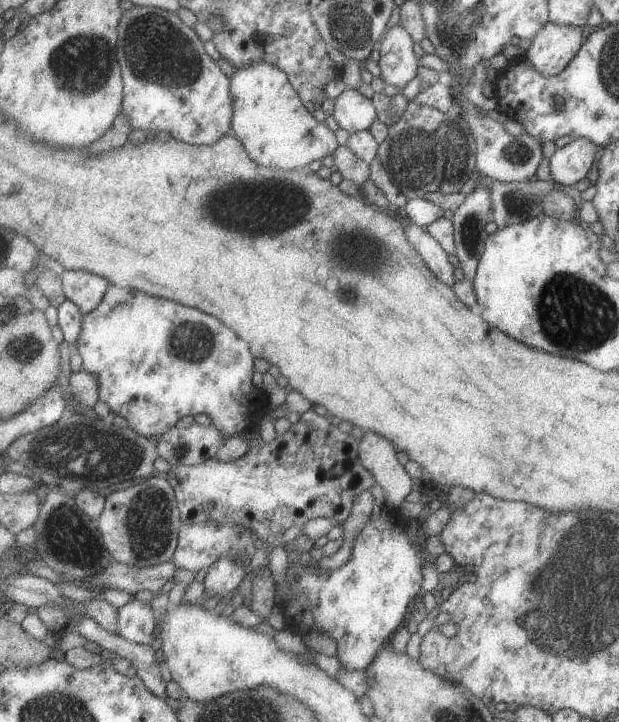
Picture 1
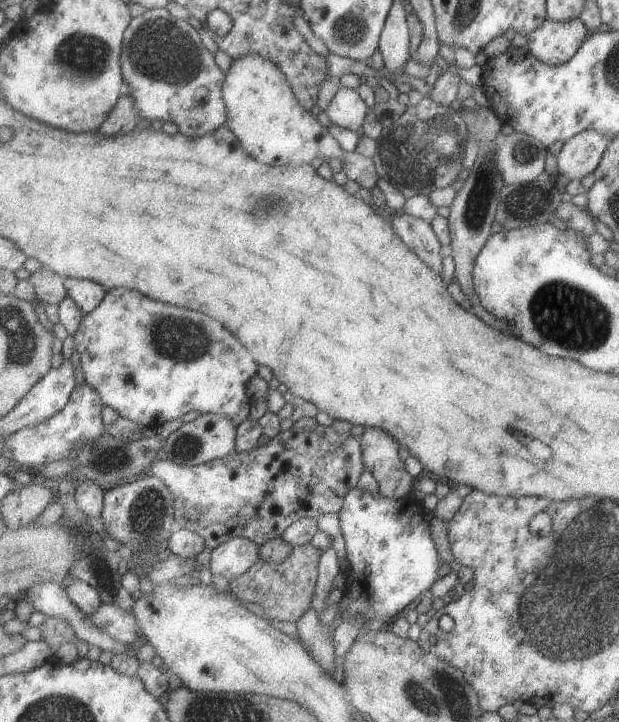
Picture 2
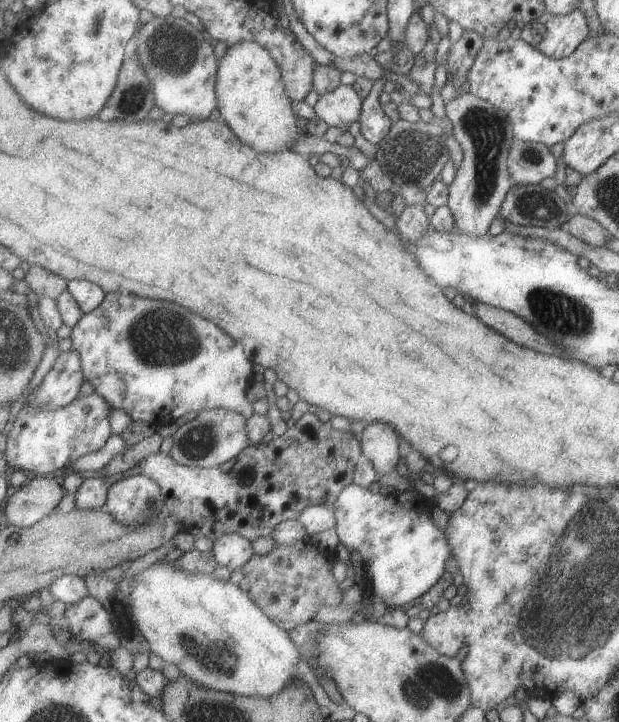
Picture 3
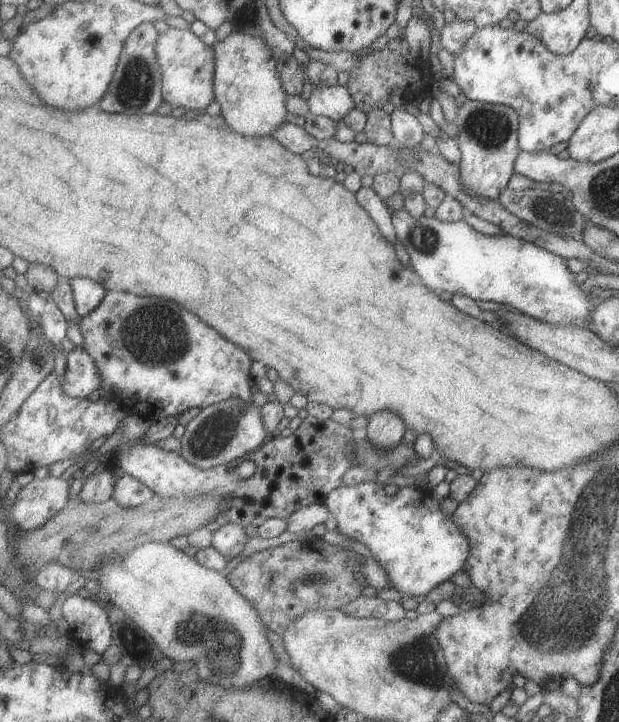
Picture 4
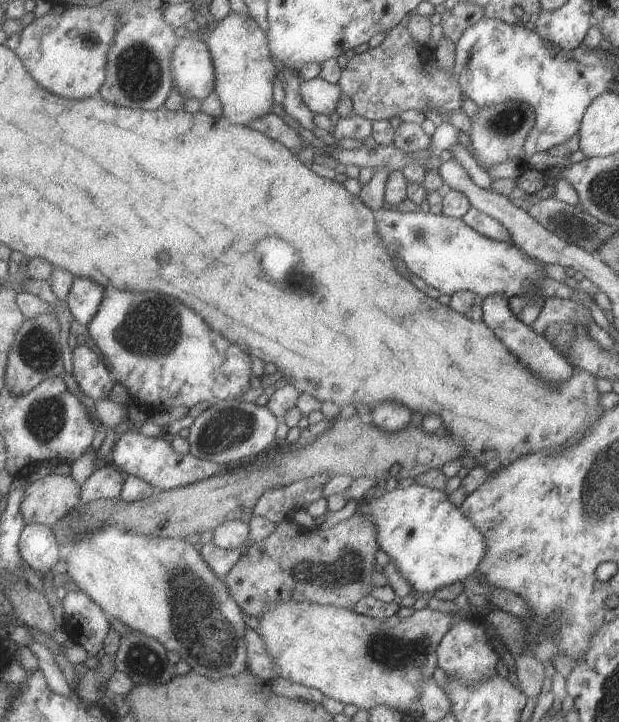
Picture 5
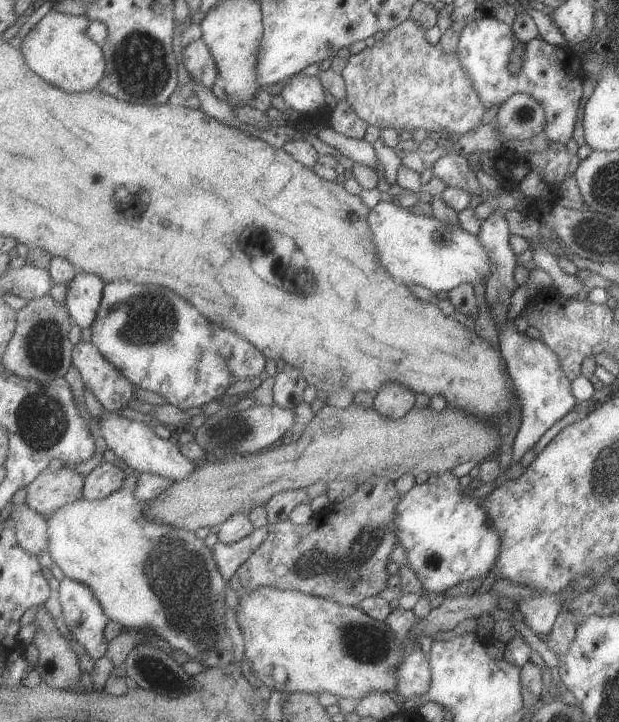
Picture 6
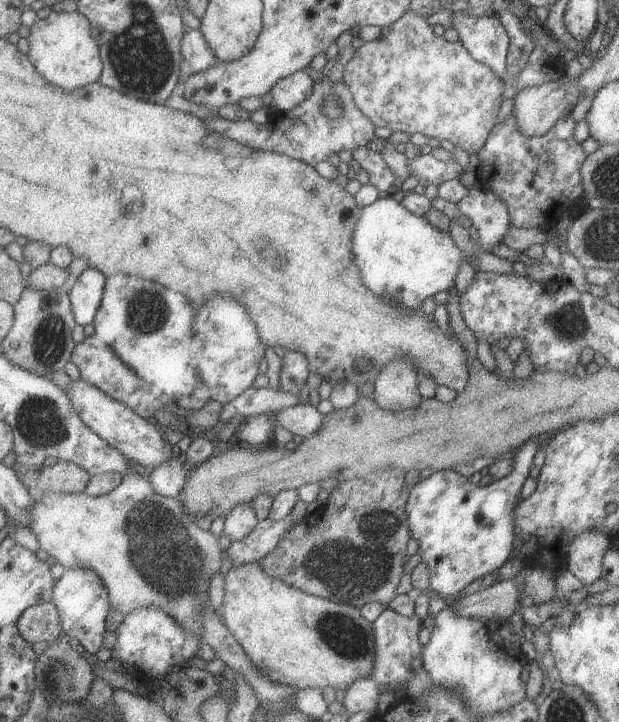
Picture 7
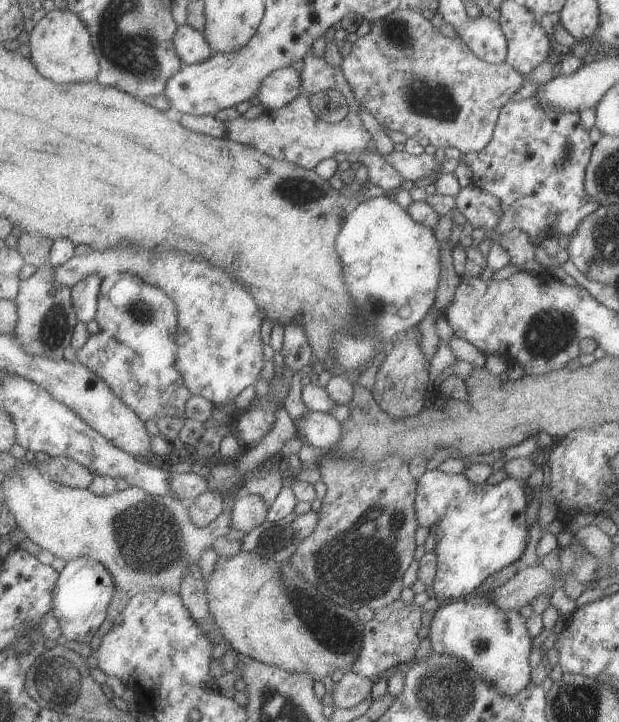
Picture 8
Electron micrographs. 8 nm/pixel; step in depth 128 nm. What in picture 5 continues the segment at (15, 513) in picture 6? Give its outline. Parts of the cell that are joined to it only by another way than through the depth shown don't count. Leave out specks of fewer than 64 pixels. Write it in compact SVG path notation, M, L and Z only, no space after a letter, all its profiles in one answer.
M32 524L27 525L22 532L20 553L23 560L36 572L47 574L63 560L64 550L58 543L52 527Z

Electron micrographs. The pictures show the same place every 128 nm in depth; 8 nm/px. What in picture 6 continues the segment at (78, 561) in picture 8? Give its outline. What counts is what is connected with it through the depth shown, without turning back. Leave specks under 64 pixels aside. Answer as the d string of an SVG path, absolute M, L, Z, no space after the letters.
M66 577L60 582L59 593L57 594L59 602L61 603L63 616L69 631L72 633L80 645L82 645L86 652L93 658L99 660L107 654L107 637L106 628L108 627L110 618L105 612L101 601L96 597L93 589L78 580Z

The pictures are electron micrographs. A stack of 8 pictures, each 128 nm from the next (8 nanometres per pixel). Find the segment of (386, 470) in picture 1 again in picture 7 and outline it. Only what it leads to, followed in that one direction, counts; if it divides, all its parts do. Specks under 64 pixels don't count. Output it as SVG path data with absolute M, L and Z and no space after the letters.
M391 361L375 382L373 397L388 411L417 408L424 401L417 388L420 379L419 370L410 361Z

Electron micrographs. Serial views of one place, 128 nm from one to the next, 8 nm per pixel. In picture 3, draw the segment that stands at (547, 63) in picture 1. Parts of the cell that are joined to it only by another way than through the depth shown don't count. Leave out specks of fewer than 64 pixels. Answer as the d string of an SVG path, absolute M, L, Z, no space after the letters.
M573 9L566 15L552 15L547 10L539 19L520 30L520 39L541 51L546 57L569 56L591 34L583 11Z

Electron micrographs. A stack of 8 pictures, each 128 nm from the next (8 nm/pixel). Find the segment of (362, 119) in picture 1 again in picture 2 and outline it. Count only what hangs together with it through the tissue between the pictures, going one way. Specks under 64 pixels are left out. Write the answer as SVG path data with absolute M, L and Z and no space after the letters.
M341 86L328 107L327 114L331 122L356 131L364 127L370 110L371 107L367 106L359 92Z

